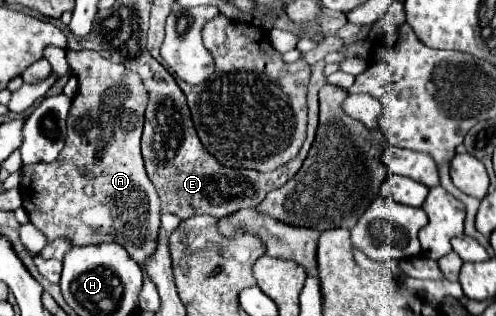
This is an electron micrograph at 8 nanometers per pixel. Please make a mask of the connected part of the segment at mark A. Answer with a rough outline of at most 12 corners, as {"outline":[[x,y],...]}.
{"outline":[[98,51],[58,161],[20,187],[54,241],[142,265],[160,201],[140,153],[146,89]]}

